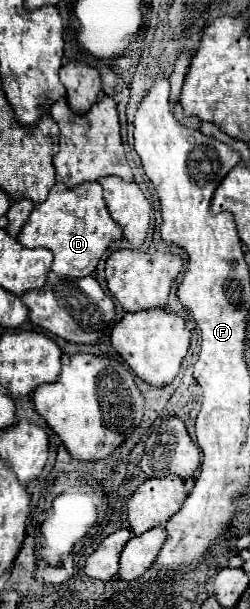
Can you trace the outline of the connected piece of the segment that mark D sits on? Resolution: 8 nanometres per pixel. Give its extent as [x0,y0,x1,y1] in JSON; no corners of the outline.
[18,180,122,278]

